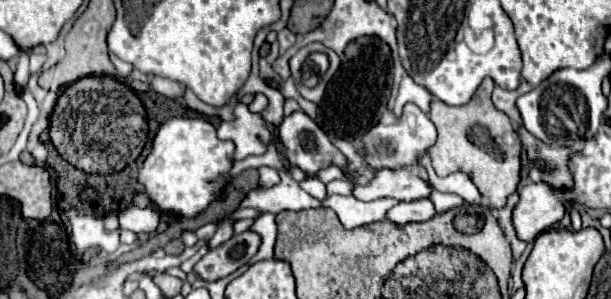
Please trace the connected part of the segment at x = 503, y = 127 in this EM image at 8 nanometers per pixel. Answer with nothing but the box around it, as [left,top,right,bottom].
[428,78,522,208]

